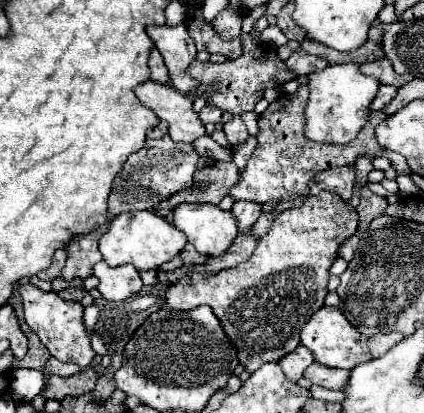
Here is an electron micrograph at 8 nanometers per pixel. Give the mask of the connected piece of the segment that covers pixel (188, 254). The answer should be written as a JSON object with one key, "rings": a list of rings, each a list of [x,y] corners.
{"rings":[[[188,243],[178,257],[174,257],[172,261],[168,261],[168,263],[162,267],[162,271],[172,271],[172,269],[182,267],[182,265],[186,265],[186,263],[188,263],[188,265],[194,265],[194,263],[204,263],[204,261],[206,261],[206,257],[200,255],[200,253],[194,249],[192,243]]]}

